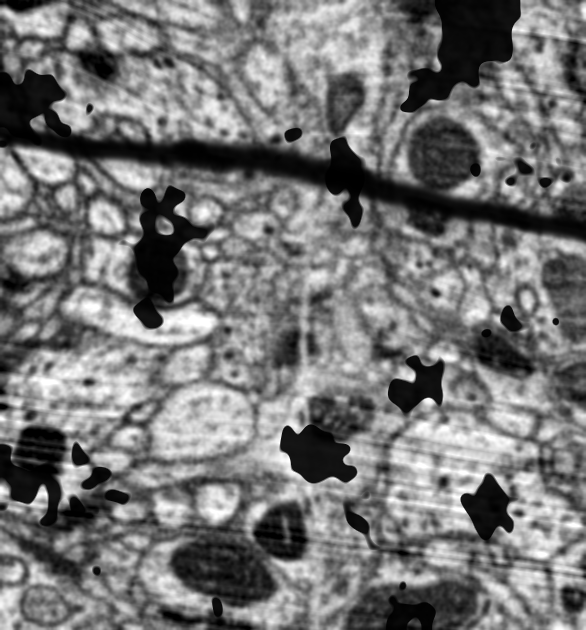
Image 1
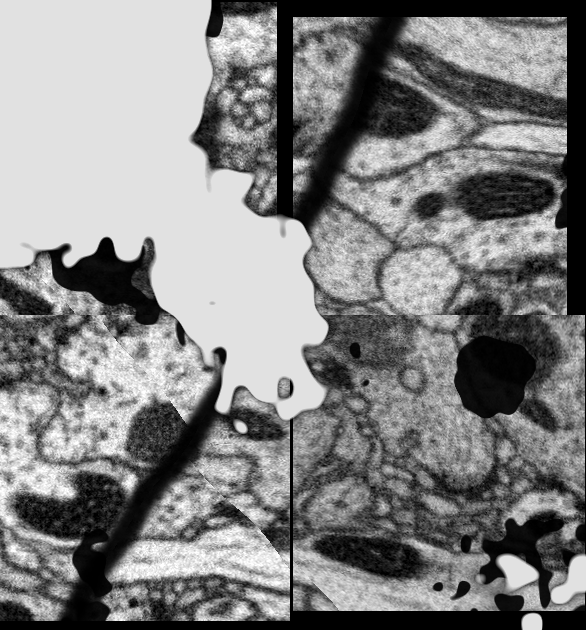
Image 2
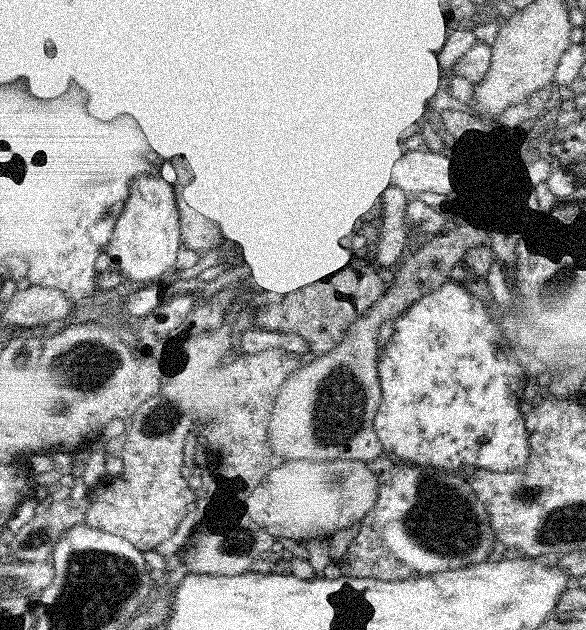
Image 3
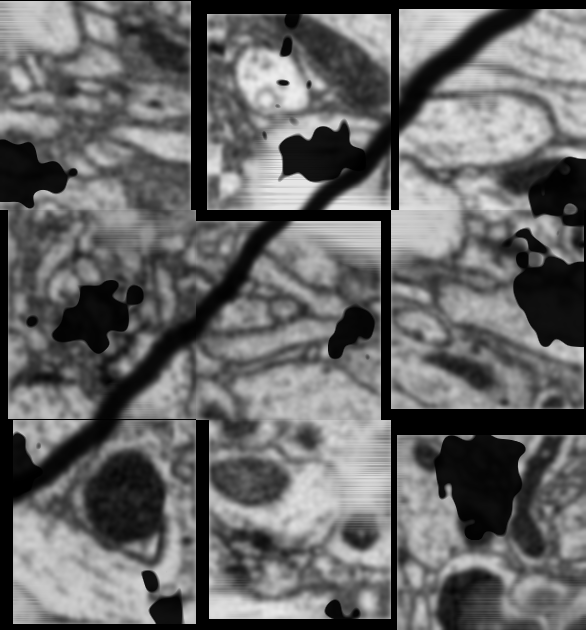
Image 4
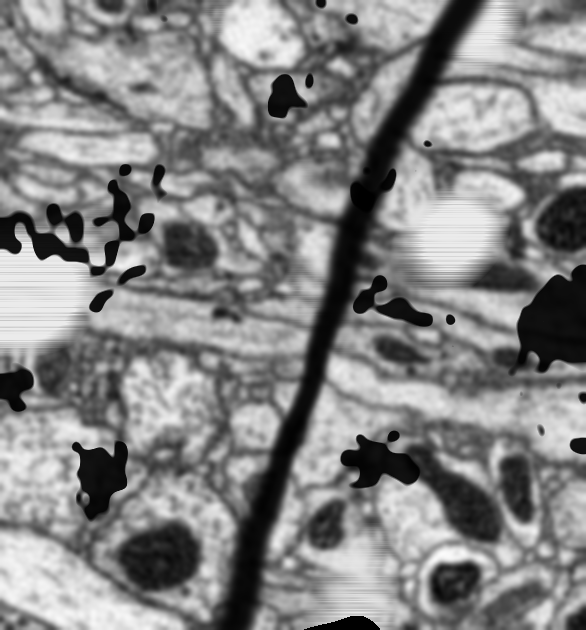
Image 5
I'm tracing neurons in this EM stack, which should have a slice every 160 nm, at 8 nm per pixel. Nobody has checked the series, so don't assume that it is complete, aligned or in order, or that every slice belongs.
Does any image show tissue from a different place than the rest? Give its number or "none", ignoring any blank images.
1

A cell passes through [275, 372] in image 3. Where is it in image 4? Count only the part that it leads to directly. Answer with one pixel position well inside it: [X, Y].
[314, 419]

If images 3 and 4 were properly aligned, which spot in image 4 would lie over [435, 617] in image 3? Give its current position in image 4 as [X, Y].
[140, 598]

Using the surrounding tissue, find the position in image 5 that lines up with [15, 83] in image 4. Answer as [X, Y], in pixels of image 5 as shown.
[29, 103]

